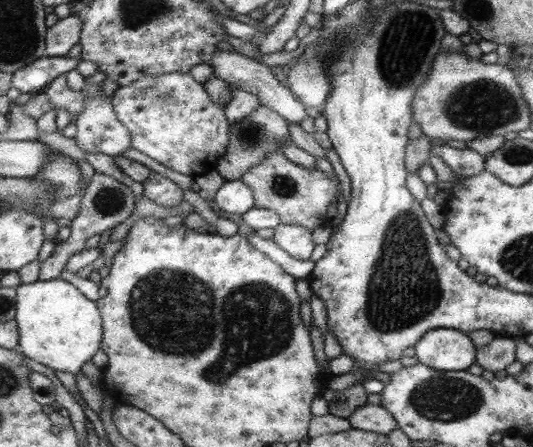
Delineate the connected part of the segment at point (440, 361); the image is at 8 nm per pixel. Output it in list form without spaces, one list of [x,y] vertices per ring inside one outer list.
[[[444,328],[430,330],[412,349],[418,363],[438,371],[467,370],[476,359],[467,334]]]

